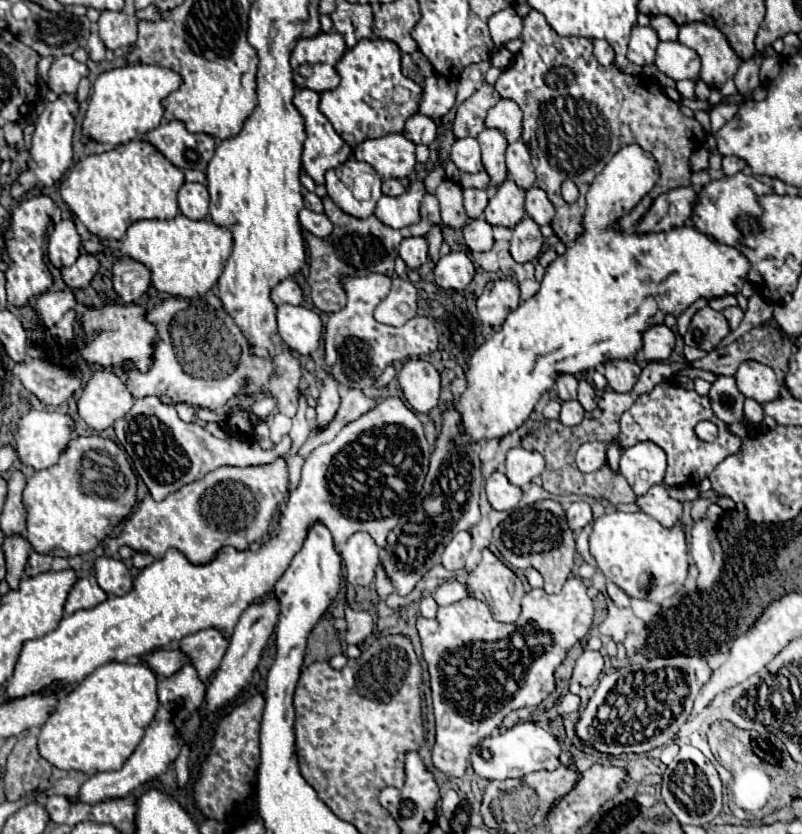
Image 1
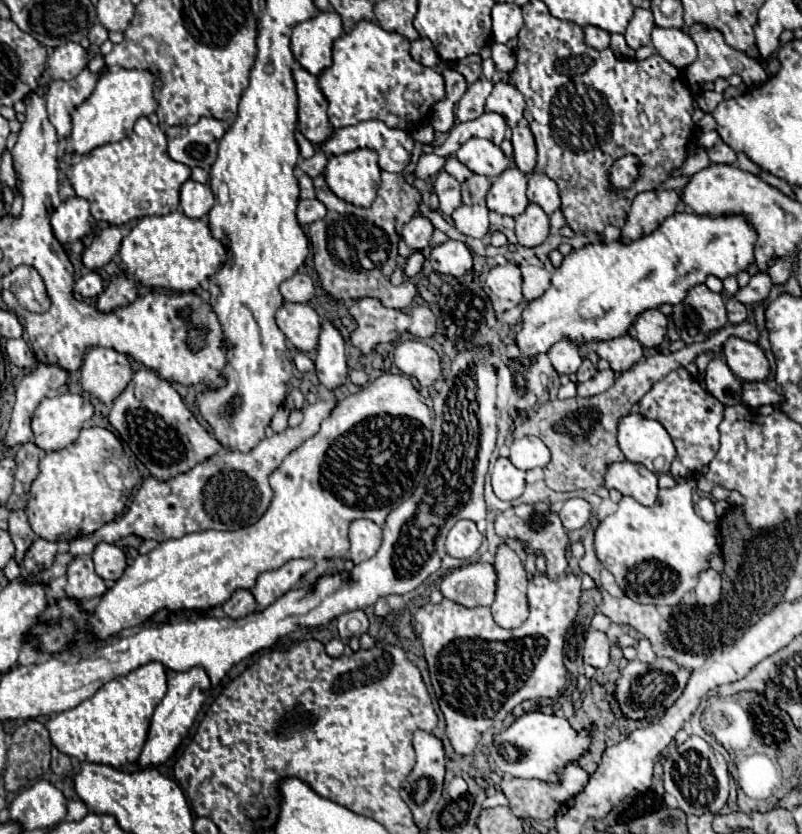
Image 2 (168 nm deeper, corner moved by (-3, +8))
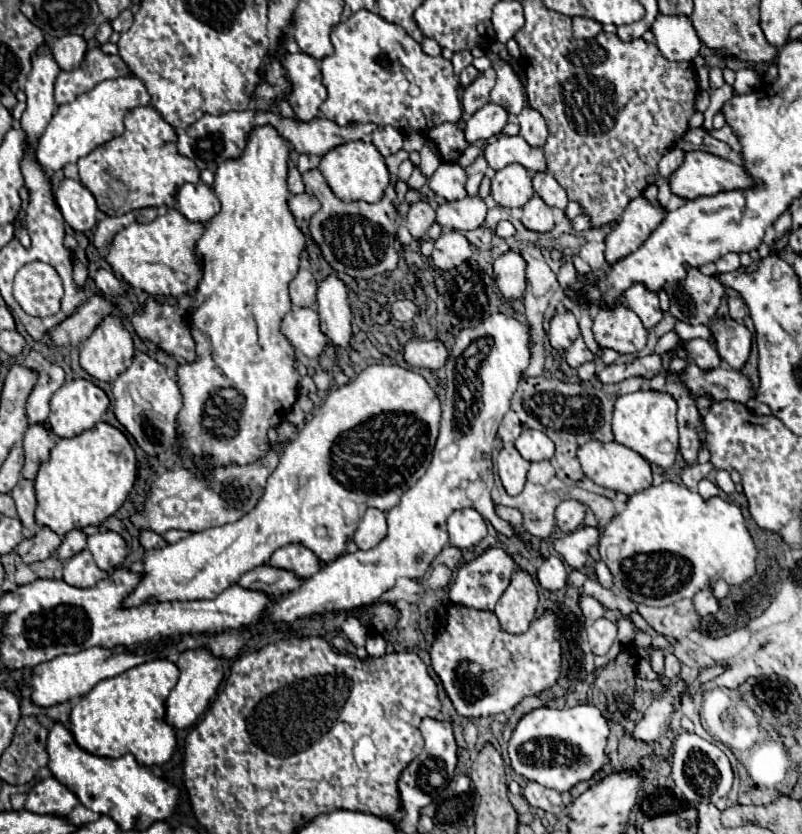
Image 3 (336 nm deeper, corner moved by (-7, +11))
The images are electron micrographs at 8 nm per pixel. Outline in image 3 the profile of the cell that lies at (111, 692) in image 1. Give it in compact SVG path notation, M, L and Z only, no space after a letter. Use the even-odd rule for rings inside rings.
M167 659L141 663L117 677L103 679L81 697L69 715L69 729L81 749L99 757L131 753L139 765L163 765L175 751L175 731L163 721L165 699L175 687L179 669Z

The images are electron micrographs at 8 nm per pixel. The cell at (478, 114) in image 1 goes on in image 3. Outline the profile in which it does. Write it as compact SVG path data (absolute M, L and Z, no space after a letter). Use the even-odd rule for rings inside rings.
M479 75L469 87L465 87L463 97L461 97L461 105L465 113L475 113L477 109L481 109L483 105L489 103L489 93L495 85L495 79L487 79L485 75Z

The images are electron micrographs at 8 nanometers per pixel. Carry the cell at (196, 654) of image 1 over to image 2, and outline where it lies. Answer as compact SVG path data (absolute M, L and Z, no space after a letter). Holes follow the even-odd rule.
M235 590L233 596L221 608L231 618L241 618L241 616L251 614L257 608L257 600L251 594L251 590Z

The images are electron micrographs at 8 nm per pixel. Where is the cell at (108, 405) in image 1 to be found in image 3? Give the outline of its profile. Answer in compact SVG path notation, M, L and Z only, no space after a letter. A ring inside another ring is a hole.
M113 315L105 317L97 329L81 343L79 363L97 381L113 383L133 361L133 339Z

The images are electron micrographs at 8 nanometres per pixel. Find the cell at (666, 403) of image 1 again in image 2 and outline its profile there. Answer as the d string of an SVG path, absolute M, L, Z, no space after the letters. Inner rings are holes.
M685 368L669 372L665 378L655 382L655 386L641 398L641 414L661 422L673 438L677 458L671 464L671 474L675 480L701 472L701 468L707 466L709 460L713 460L713 452L717 452L719 444L717 424L721 424L721 412L723 404L715 396L705 392Z

